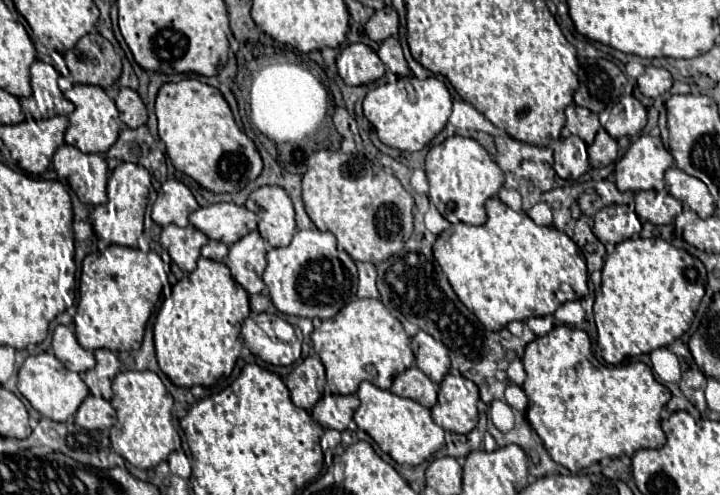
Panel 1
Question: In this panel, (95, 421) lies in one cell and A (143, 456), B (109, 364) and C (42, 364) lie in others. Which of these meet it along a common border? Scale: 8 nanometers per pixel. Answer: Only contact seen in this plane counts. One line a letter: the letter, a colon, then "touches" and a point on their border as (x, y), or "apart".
A: touches (115, 414)
B: touches (99, 396)
C: touches (80, 405)

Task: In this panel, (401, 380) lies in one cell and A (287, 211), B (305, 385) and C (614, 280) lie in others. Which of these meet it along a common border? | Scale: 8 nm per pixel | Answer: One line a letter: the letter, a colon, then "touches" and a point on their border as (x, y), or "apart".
A: apart
B: apart
C: apart

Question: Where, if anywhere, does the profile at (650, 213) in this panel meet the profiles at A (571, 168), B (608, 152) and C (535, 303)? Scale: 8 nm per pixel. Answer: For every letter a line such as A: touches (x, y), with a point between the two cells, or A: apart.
A: apart
B: apart
C: apart

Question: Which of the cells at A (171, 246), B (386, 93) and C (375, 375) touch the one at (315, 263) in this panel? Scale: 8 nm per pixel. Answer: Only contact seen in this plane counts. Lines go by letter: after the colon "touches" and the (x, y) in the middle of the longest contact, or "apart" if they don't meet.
A: apart
B: apart
C: touches (339, 310)

